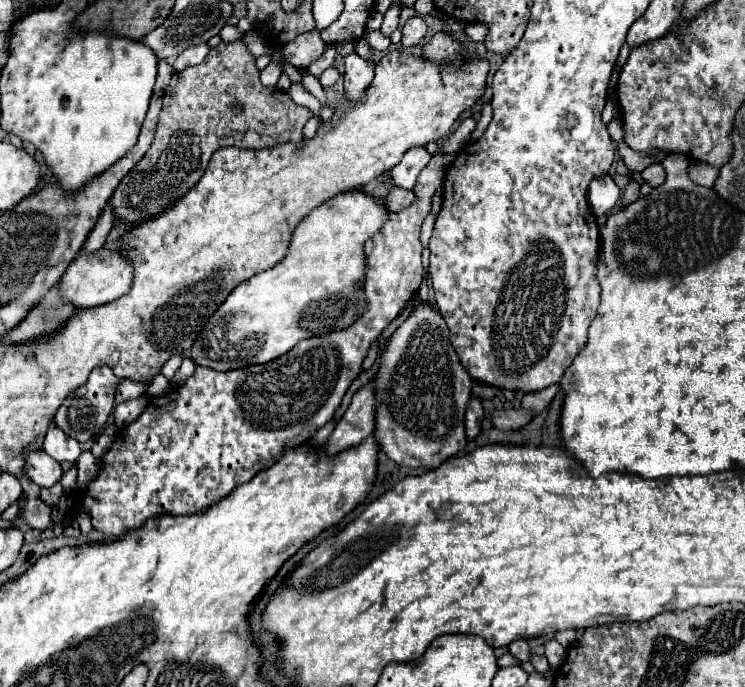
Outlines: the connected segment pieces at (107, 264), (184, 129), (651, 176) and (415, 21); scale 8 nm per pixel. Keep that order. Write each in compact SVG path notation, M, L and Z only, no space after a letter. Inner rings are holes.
M101 248L93 254L81 252L65 270L63 278L59 280L59 288L61 288L61 296L77 304L79 308L93 308L125 296L133 286L133 278L135 278L133 266L121 252Z
M243 40L237 42L221 42L219 46L211 48L207 58L197 64L189 66L181 72L175 72L171 78L171 84L167 86L163 94L163 110L157 124L157 134L147 150L147 154L129 170L129 174L119 182L111 196L111 208L115 220L135 226L141 224L153 216L159 216L167 208L171 208L177 200L181 200L205 174L207 164L215 150L225 146L237 146L237 148L273 148L285 142L301 142L303 140L303 126L311 118L311 110L297 106L287 92L281 92L277 88L265 88L259 82L259 70L255 66L255 56L247 50ZM239 102L243 104L243 112L233 112L231 104Z
M653 164L653 166L645 168L645 170L641 172L641 176L643 176L643 180L645 180L651 188L657 188L657 186L661 186L661 184L665 182L665 168L663 168L661 164Z
M415 16L411 20L407 20L407 24L403 26L403 38L401 38L401 44L403 46L417 46L421 44L421 40L425 38L427 34L427 24L421 16Z

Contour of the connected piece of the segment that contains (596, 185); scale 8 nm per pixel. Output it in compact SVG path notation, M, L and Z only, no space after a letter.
M603 174L595 178L589 184L589 204L595 212L595 216L607 214L620 198L620 189L609 174Z

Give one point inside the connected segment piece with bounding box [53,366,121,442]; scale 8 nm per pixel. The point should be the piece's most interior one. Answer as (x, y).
(82, 417)

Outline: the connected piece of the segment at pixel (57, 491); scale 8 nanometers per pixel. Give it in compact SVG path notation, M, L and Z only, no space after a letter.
M57 484L57 486L49 488L49 490L41 490L41 500L43 500L47 506L55 506L55 504L59 502L61 494L63 494L63 486Z

